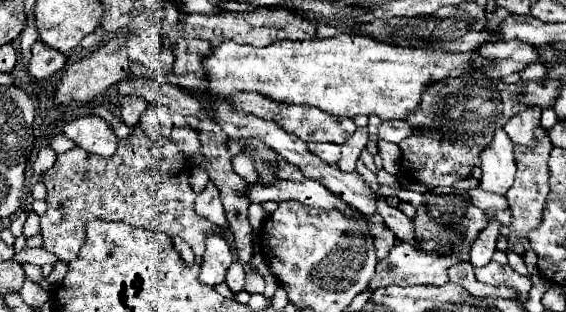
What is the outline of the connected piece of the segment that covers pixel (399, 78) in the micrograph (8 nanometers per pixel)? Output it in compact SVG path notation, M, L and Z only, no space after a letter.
M339 33L327 39L305 39L305 41L277 41L269 47L257 49L251 45L237 45L235 41L225 41L221 49L213 49L211 57L205 59L207 85L211 95L227 99L237 91L259 91L277 103L289 105L309 105L317 107L333 117L355 117L355 115L377 115L381 119L407 119L409 113L419 109L421 95L429 83L445 81L449 77L471 75L489 65L487 59L477 53L445 53L415 47L397 47L373 41L363 35Z

